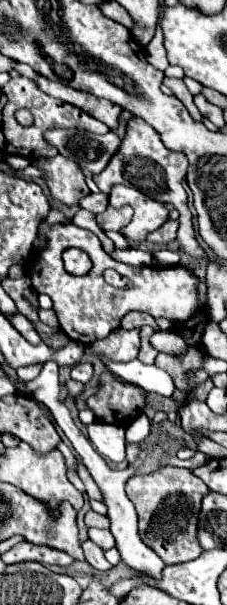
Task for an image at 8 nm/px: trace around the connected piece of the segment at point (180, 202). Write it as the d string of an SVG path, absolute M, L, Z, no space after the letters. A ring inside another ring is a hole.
M135 117L135 119L131 119L129 125L127 125L127 137L123 139L119 151L117 151L115 157L109 161L109 165L107 165L107 169L105 169L103 173L93 175L93 181L97 183L97 187L99 187L103 193L109 193L113 185L129 185L129 187L133 187L133 189L139 189L141 193L147 193L147 197L151 197L151 199L155 199L155 201L163 201L165 205L173 205L173 209L179 211L179 229L177 229L177 239L175 239L175 241L179 243L179 251L181 251L181 253L187 253L187 255L191 255L191 257L197 257L197 259L207 259L207 261L211 261L211 259L207 257L207 253L203 251L203 247L197 243L195 233L193 233L191 211L189 211L189 207L187 207L187 193L185 193L185 189L183 189L183 185L181 185L185 173L187 173L187 157L185 157L183 153L177 153L177 151L167 149L167 147L161 143L159 133L157 133L151 125L147 125L143 119L137 119L137 117Z

